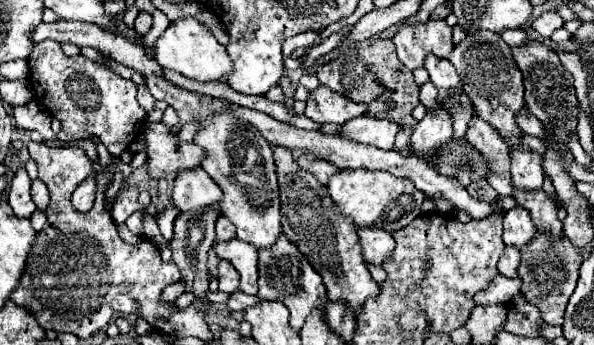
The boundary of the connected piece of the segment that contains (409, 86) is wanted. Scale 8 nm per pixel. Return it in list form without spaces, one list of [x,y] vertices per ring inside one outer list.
[[[373,38],[365,44],[351,44],[345,48],[335,60],[323,62],[317,66],[317,78],[323,86],[331,88],[333,92],[347,96],[353,102],[367,104],[367,110],[363,116],[367,118],[385,118],[399,124],[397,140],[395,140],[395,152],[409,158],[409,144],[411,134],[417,126],[417,120],[411,116],[413,108],[419,104],[419,86],[413,80],[413,74],[407,68],[401,68],[401,62],[395,56],[395,48],[391,40]]]

